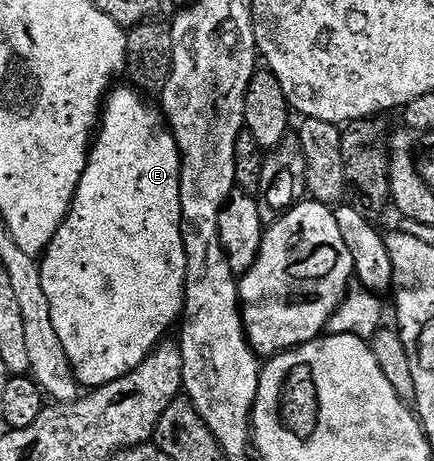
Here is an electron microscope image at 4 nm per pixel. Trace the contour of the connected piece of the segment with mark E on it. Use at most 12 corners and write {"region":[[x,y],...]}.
{"region":[[115,87],[40,260],[90,390],[186,300],[180,150]]}

